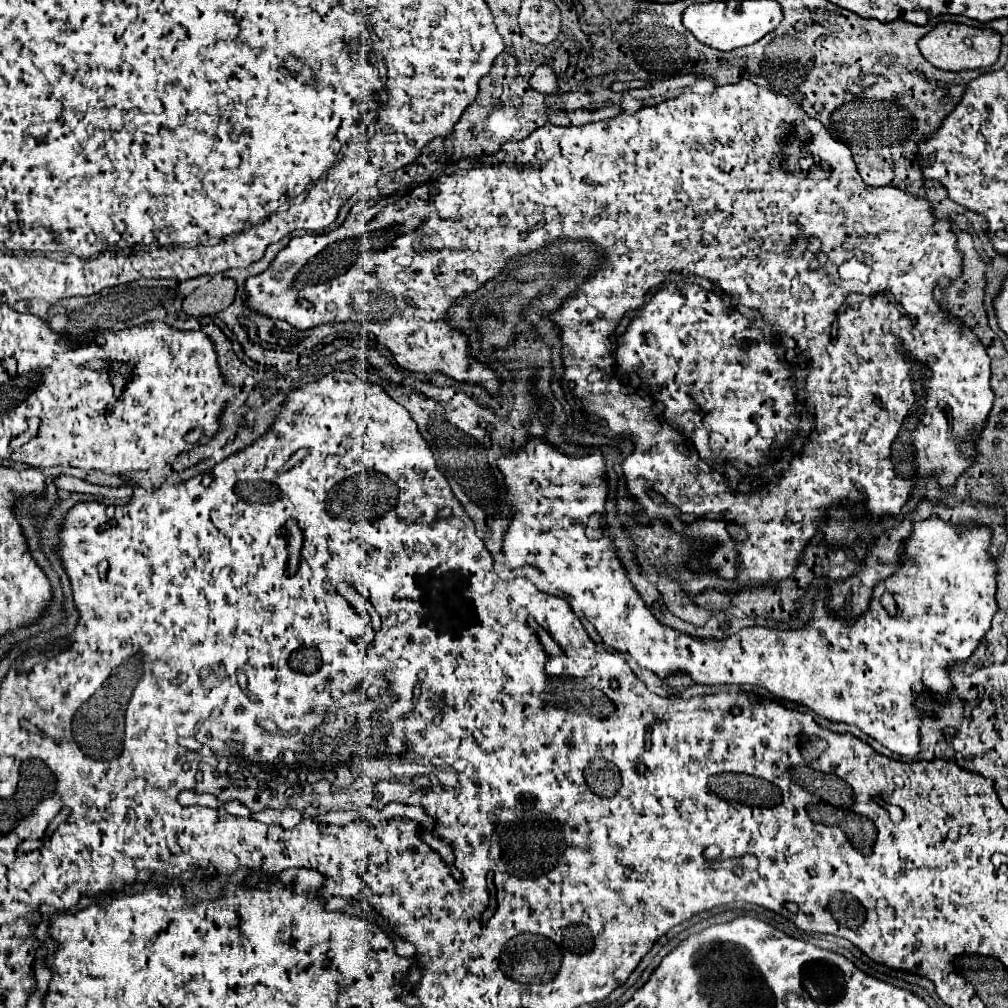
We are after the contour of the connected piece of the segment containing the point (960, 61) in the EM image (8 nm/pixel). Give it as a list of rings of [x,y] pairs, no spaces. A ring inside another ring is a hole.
[[[941,23],[935,29],[931,29],[921,41],[919,41],[919,51],[921,55],[933,63],[937,69],[945,71],[963,71],[963,69],[981,69],[981,67],[991,67],[1001,49],[1001,35],[991,31],[991,29],[979,29],[979,27],[969,27],[969,25],[959,25],[959,23]],[[965,39],[971,41],[971,45],[965,43]]]

